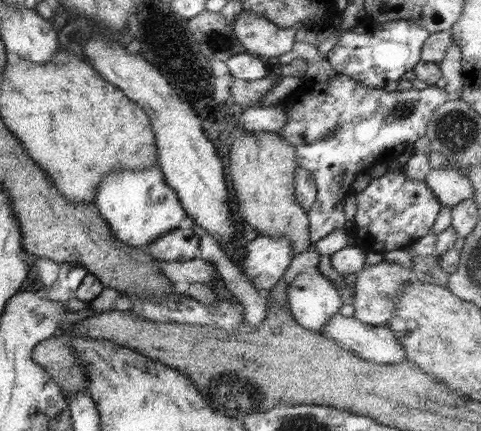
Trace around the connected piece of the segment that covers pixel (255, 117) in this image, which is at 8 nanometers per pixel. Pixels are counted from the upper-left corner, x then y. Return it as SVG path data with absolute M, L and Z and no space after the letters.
M278 104L271 106L255 105L240 113L238 121L232 128L247 131L278 132L286 127L286 110Z

